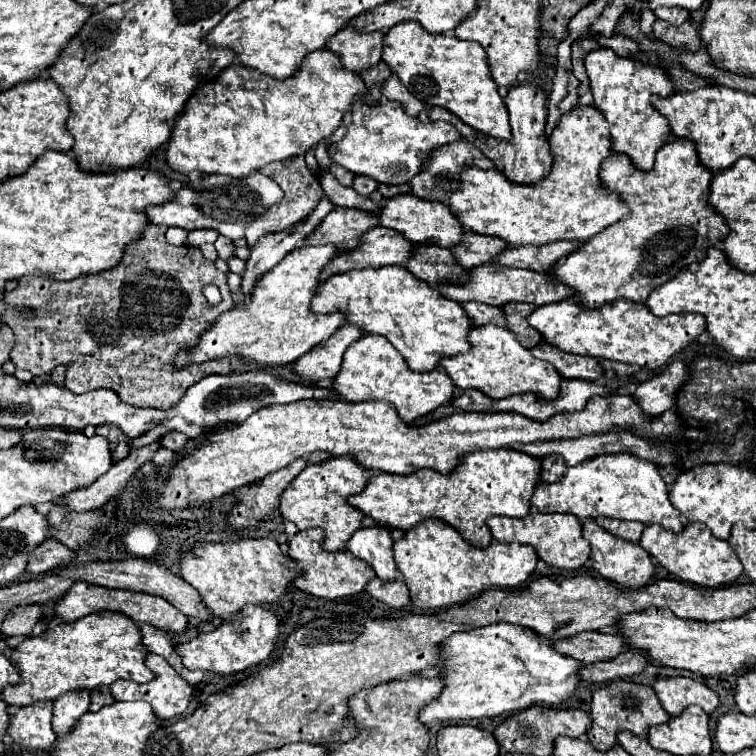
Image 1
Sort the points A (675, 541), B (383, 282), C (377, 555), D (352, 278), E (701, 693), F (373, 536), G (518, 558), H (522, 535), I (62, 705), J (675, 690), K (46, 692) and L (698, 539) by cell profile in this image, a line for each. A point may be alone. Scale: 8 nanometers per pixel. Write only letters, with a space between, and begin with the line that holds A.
A L
B D
C F
E J
G
H
I
K

